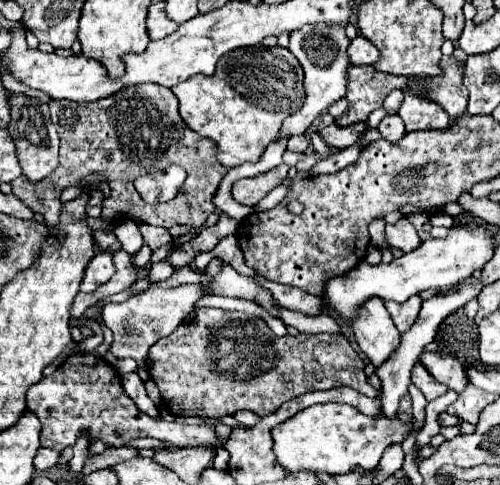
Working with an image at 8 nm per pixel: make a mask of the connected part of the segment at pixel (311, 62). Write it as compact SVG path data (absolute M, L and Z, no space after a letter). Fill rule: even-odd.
M304 25L304 27L290 33L288 49L298 57L298 61L304 69L306 101L298 113L294 113L292 117L286 117L276 141L282 137L290 139L294 135L304 135L306 129L312 125L312 121L324 109L328 109L334 101L344 97L344 93L346 93L346 69L350 65L348 57L346 57L348 43L350 43L350 39L346 37L342 25Z

